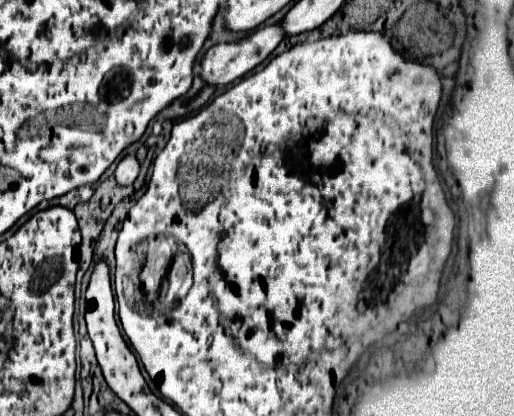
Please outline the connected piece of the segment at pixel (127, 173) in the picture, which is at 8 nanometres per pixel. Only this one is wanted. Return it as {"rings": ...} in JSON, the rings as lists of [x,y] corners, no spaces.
{"rings":[[[128,153],[128,155],[124,155],[124,157],[120,159],[114,175],[116,175],[116,181],[118,181],[120,185],[130,185],[130,183],[134,183],[134,179],[138,177],[138,171],[140,171],[140,163],[138,163],[136,155],[134,155],[134,153]]]}

